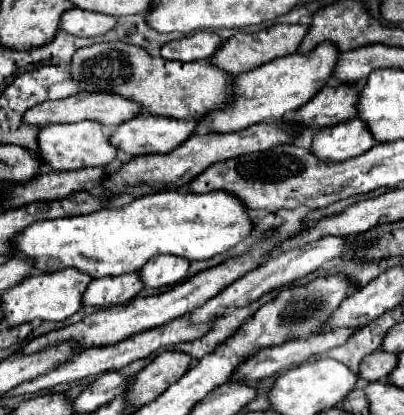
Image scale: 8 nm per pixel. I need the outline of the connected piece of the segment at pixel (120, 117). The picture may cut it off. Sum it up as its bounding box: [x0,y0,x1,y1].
[21,93,141,127]

